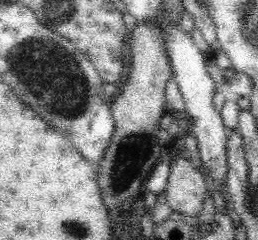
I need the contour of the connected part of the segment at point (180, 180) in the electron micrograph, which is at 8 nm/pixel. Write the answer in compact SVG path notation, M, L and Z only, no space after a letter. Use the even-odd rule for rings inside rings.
M181 154L181 160L173 164L169 172L169 182L165 190L167 204L173 212L179 212L183 216L201 216L207 192L205 186L207 184L203 180L203 174L197 170L197 166L185 160L185 154Z

